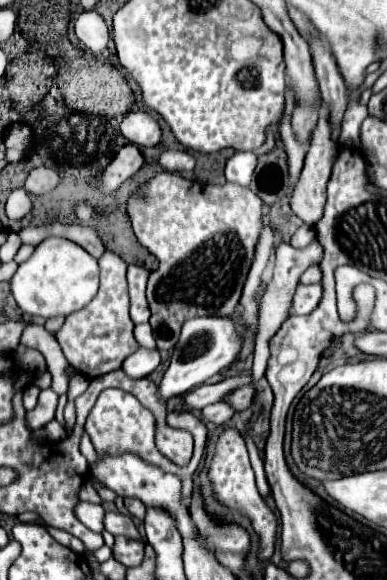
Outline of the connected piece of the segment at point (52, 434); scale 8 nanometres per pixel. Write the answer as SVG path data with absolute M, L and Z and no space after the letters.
M52 419L44 429L46 429L50 441L60 441L60 439L66 437L66 431L64 431L64 427L58 423L58 419Z

